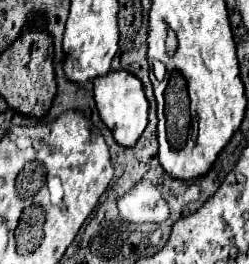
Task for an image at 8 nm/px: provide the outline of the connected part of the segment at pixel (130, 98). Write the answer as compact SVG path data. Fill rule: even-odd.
M125 69L109 71L107 75L97 77L93 81L93 91L95 91L95 103L99 109L101 121L109 127L115 141L123 147L133 147L137 139L141 137L143 129L147 127L147 107L149 105L147 105L141 81Z

